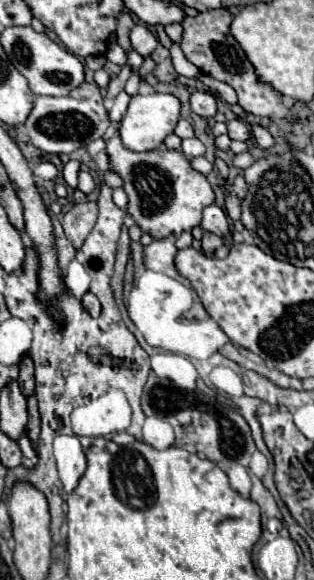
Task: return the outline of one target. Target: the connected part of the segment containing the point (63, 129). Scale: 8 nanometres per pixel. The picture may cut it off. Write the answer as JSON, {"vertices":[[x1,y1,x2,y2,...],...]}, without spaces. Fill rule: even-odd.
{"vertices":[[82,83,78,89,70,91,64,97,36,97,34,109,26,119,26,129,32,143,44,153,56,153,56,155,60,153,70,155,72,151,104,137,108,127,110,127,110,119,102,93,98,85,90,85,90,83]]}

